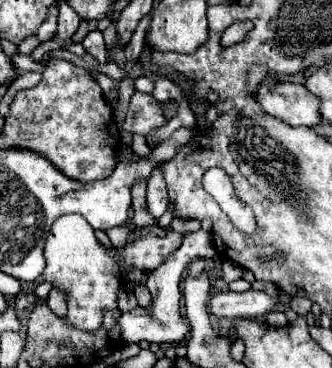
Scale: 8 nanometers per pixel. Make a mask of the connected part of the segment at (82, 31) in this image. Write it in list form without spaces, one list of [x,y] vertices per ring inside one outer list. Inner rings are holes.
[[[88,20],[87,22],[82,22],[76,33],[71,37],[70,41],[72,43],[81,43],[89,32],[97,29],[97,24],[97,20]]]

